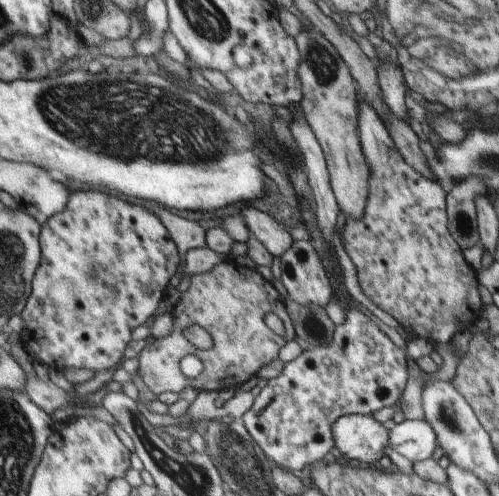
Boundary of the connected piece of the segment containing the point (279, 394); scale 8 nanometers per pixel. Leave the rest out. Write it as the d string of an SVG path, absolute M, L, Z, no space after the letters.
M351 306L347 310L345 322L334 328L329 344L303 351L297 358L284 364L279 376L268 380L267 386L261 389L251 408L242 416L244 425L249 434L264 447L265 454L273 458L280 467L293 472L301 471L301 468L321 460L335 446L333 424L340 417L352 414L372 415L375 410L381 410L385 406L397 408L409 380L409 360L415 361L434 350L435 345L417 336L413 336L405 350L399 348L361 310Z

